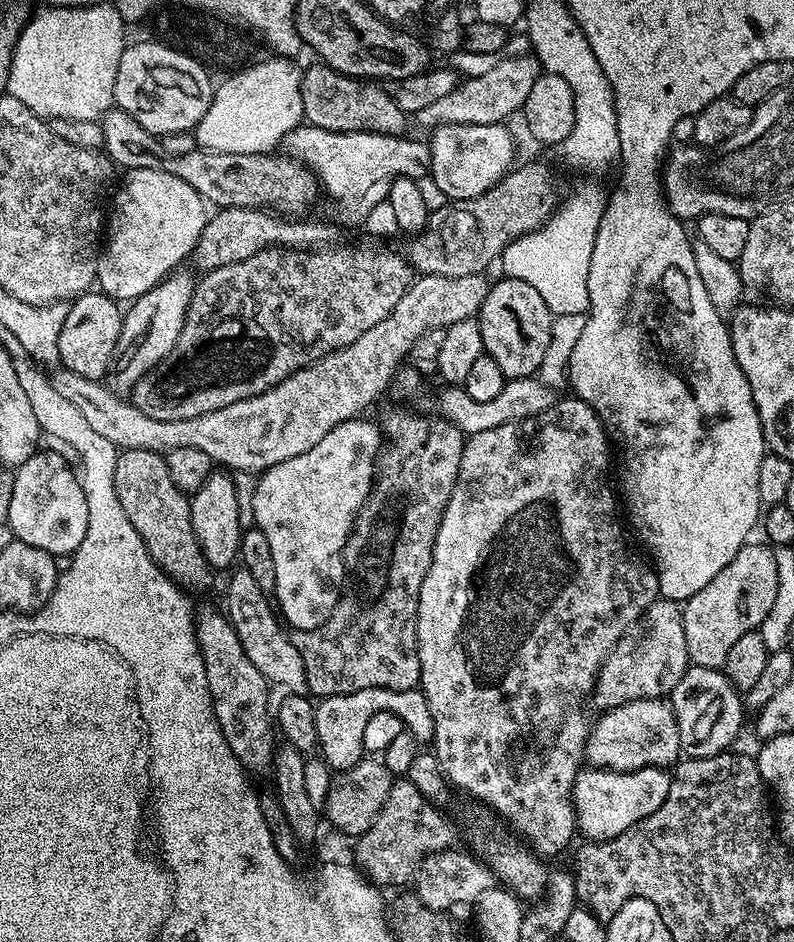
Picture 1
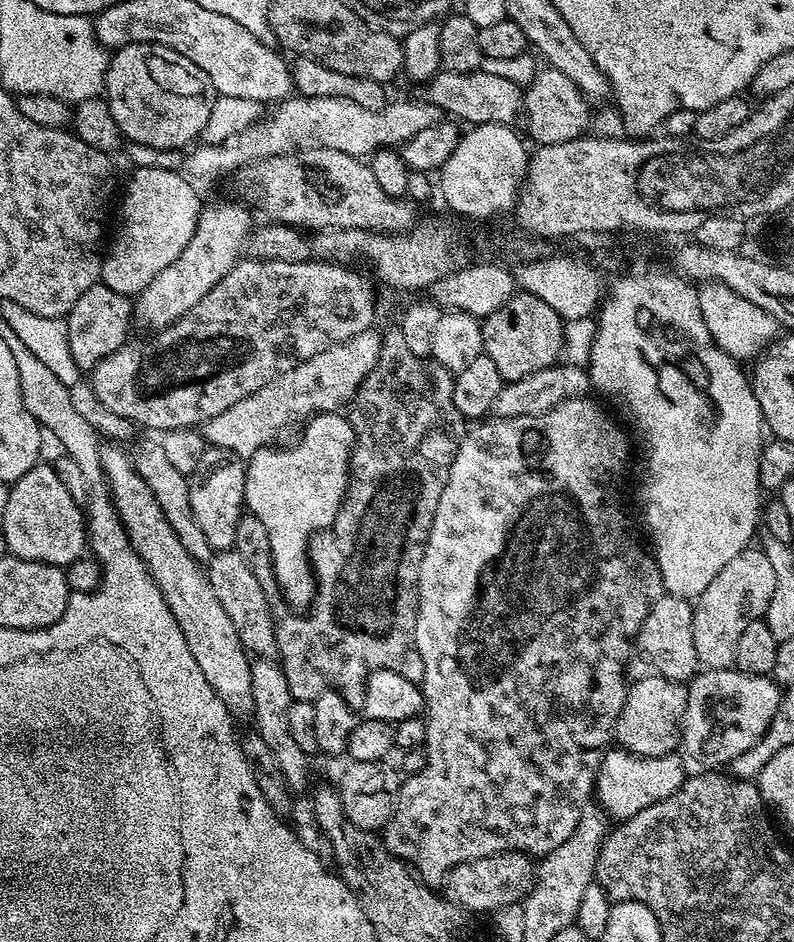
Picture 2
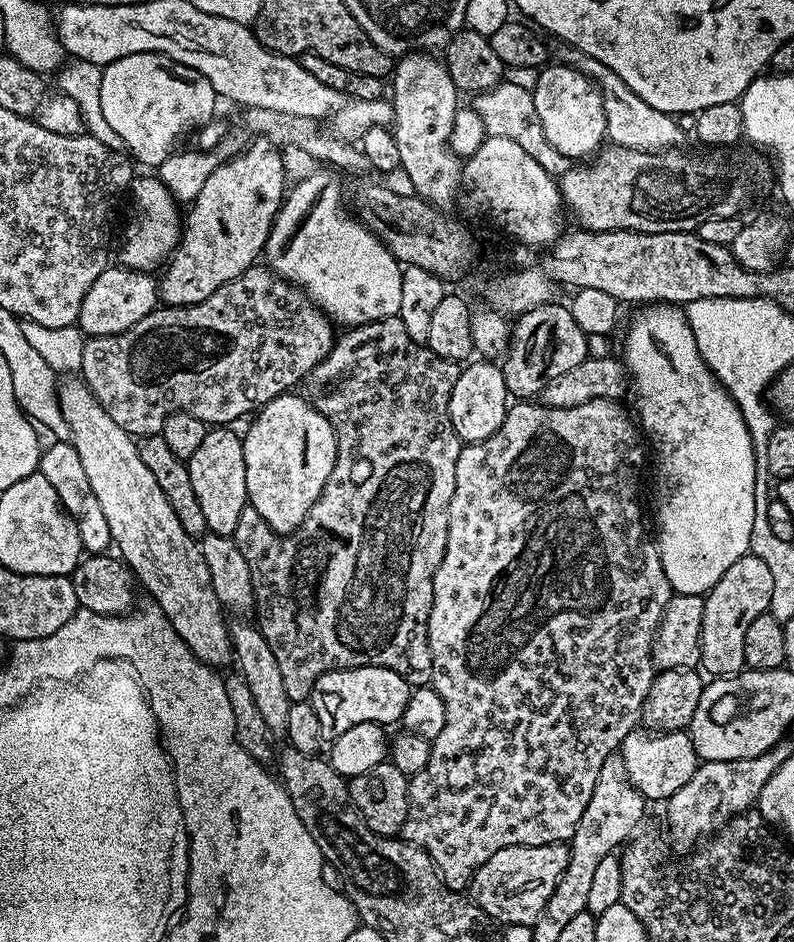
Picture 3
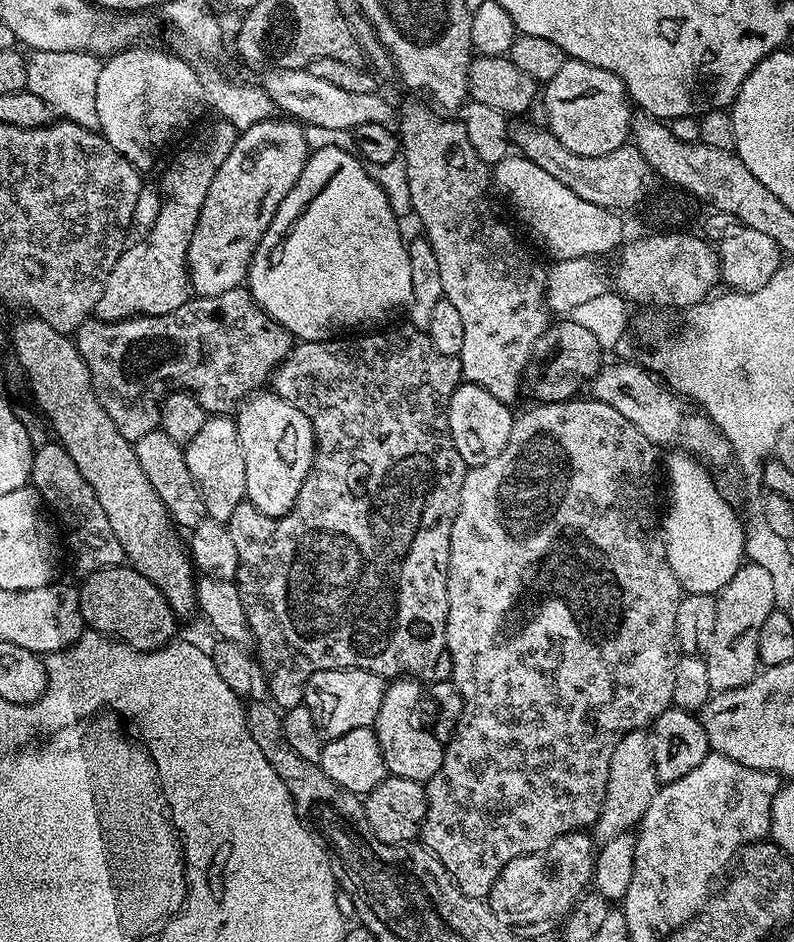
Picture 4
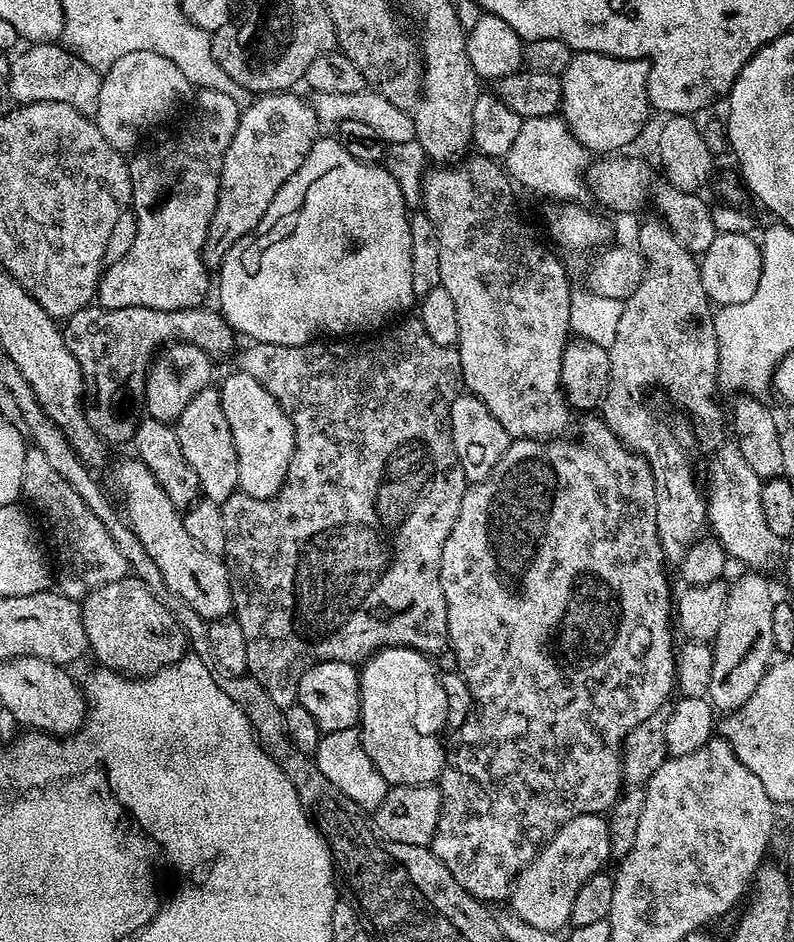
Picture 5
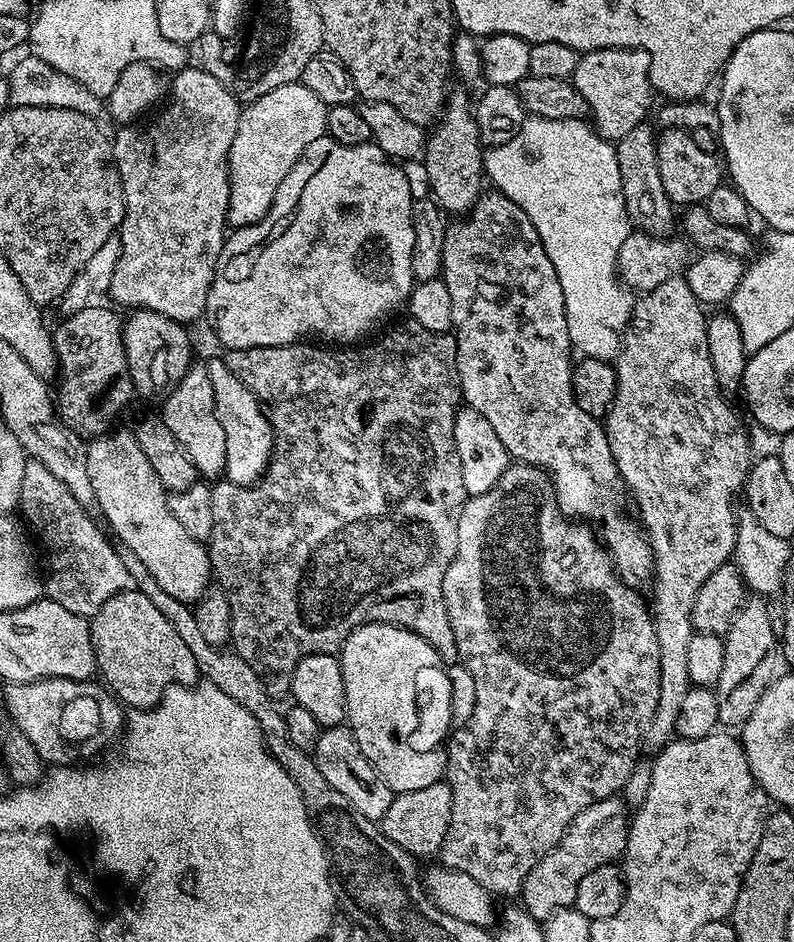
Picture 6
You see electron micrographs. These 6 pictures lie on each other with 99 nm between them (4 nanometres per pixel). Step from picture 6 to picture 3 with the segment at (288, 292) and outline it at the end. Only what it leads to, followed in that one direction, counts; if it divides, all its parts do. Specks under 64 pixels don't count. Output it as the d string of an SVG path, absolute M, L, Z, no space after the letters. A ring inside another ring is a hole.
M328 166L320 169L293 188L291 185L285 195L264 243L262 256L267 267L296 285L337 325L369 324L399 316L404 268L363 220L348 213L341 173Z

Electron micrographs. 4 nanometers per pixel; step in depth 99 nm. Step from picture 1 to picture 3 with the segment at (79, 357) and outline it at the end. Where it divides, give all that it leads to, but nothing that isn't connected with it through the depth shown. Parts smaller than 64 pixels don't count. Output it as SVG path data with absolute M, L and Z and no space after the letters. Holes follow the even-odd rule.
M110 266L90 286L86 298L82 298L82 310L78 327L85 337L117 336L130 326L142 322L158 307L158 280L155 275L148 272L135 272L132 268L123 266Z

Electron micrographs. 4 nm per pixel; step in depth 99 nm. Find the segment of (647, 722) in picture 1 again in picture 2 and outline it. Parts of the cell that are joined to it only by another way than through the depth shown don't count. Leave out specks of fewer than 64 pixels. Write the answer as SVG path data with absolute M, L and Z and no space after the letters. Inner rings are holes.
M647 676L636 680L629 687L628 697L622 706L622 714L618 714L618 722L614 733L614 740L625 752L632 752L636 756L670 756L681 747L684 715L686 714L686 702L688 701L688 689L679 680L662 678L661 676Z

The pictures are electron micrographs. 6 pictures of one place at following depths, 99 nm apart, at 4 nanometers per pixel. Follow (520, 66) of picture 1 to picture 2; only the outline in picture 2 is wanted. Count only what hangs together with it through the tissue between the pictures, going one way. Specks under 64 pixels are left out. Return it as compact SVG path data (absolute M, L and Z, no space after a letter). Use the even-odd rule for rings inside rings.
M297 95L283 101L273 116L265 115L238 135L226 138L226 142L197 143L187 153L189 156L186 172L197 181L208 180L211 176L222 176L226 172L235 173L237 169L253 164L255 160L299 154L306 148L342 150L342 154L368 158L379 148L403 146L407 140L414 138L414 134L418 134L418 130L426 130L426 126L434 126L442 120L438 106L420 100L396 100L393 104L392 101L385 103L382 108L367 108L346 98L324 99Z

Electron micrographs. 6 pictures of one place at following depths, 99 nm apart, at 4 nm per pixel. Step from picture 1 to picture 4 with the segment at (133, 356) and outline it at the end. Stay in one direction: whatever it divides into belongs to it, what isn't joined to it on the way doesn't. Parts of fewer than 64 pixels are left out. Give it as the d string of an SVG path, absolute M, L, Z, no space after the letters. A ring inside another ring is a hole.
M271 118L237 135L234 150L226 154L226 162L218 166L218 174L214 174L214 182L210 182L210 190L206 190L206 202L202 202L202 214L198 214L198 222L190 238L188 274L191 291L196 296L222 294L241 287L247 281L248 264L262 234L270 226L278 206L282 206L282 198L286 198L294 182L298 182L308 161L310 149L304 129L305 125L291 118Z

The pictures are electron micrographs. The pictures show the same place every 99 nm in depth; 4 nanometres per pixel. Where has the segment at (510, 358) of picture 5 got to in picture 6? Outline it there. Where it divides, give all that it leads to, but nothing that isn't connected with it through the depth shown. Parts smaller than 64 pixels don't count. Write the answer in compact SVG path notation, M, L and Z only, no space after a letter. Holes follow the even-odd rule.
M495 190L485 191L476 200L472 211L457 220L460 220L457 224L449 223L447 225L444 234L444 245L442 246L442 266L444 271L442 278L446 282L446 290L450 290L452 332L456 338L456 369L460 375L460 395L463 403L467 407L478 410L478 414L482 414L482 418L486 418L486 422L490 422L490 426L497 432L498 438L502 441L502 446L506 446L508 455L513 461L529 464L548 473L561 512L573 521L587 522L589 525L595 526L602 537L604 547L608 549L608 554L612 557L617 576L628 587L637 590L643 589L643 584L647 580L649 583L654 576L652 547L648 544L648 538L643 527L635 519L632 521L624 513L624 496L626 500L626 492L622 487L620 471L616 465L614 454L610 450L610 442L608 436L604 433L603 423L597 417L586 414L586 410L582 410L582 406L576 404L576 399L572 393L572 369L574 367L572 356L574 357L574 349L570 342L570 334L566 330L566 310L564 309L562 282L558 282L558 274L554 270L554 264L550 262L550 258L542 246L542 238L538 234L538 230L534 230L534 222L530 222L526 210L522 210L522 206L514 206L514 202L510 202L510 198L506 198L506 194Z

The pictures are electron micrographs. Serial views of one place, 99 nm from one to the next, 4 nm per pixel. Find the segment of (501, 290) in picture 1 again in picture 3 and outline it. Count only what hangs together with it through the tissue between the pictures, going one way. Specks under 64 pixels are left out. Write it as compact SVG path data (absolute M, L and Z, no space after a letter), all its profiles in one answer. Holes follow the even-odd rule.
M567 303L539 304L534 310L521 312L514 320L514 335L503 357L504 381L509 397L536 398L554 378L562 378L566 370L574 370L589 359L588 337L585 336Z

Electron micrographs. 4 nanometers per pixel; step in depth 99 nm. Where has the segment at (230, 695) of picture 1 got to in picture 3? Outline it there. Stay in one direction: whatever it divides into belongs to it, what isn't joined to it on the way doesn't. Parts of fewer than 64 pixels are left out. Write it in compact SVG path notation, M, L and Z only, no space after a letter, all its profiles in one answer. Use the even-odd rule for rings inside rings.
M73 374L73 376L66 377L65 380L63 377L56 385L56 397L58 398L58 406L62 410L62 418L66 418L68 440L74 446L74 450L78 450L78 458L82 458L82 466L86 469L86 478L90 478L90 490L94 490L94 498L98 498L98 506L102 506L102 515L106 517L106 523L110 525L112 541L119 559L128 565L128 569L132 571L132 575L138 581L139 587L141 584L152 595L149 597L160 607L162 614L170 622L170 626L174 626L174 630L178 630L182 642L186 642L186 646L203 664L208 665L213 670L220 670L223 664L229 663L231 665L234 657L232 654L230 624L229 621L224 621L224 616L226 617L225 609L218 602L218 594L214 594L214 586L210 582L210 570L206 566L206 558L202 558L202 550L197 537L186 534L186 530L182 530L182 522L178 522L178 514L174 514L174 506L170 506L170 502L166 502L166 494L162 494L162 486L158 486L154 474L150 474L150 470L146 467L146 462L142 462L142 458L136 449L137 441L129 432L122 430L122 426L118 426L118 422L114 422L114 418L110 418L110 414L106 414L106 410L102 410L98 398L94 398L94 394L88 389L87 384L84 383L79 375Z

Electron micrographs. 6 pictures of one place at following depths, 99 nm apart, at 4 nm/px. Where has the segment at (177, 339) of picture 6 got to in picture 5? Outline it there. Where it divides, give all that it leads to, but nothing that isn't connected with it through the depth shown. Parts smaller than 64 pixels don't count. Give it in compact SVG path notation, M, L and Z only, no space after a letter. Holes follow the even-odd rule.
M173 342L157 351L154 363L148 369L148 377L144 383L142 408L151 419L175 425L176 420L190 406L194 394L198 390L209 387L212 380L213 357L193 344Z

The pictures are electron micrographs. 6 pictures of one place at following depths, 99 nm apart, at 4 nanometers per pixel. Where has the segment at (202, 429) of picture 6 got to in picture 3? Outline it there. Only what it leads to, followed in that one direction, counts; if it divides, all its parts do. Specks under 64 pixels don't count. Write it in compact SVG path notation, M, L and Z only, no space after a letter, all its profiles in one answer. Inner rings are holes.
M228 426L213 427L206 438L202 438L202 446L198 446L198 450L186 462L190 483L194 485L194 494L202 505L202 515L206 517L208 532L231 537L234 530L238 530L242 510L249 507L244 442L232 430Z

